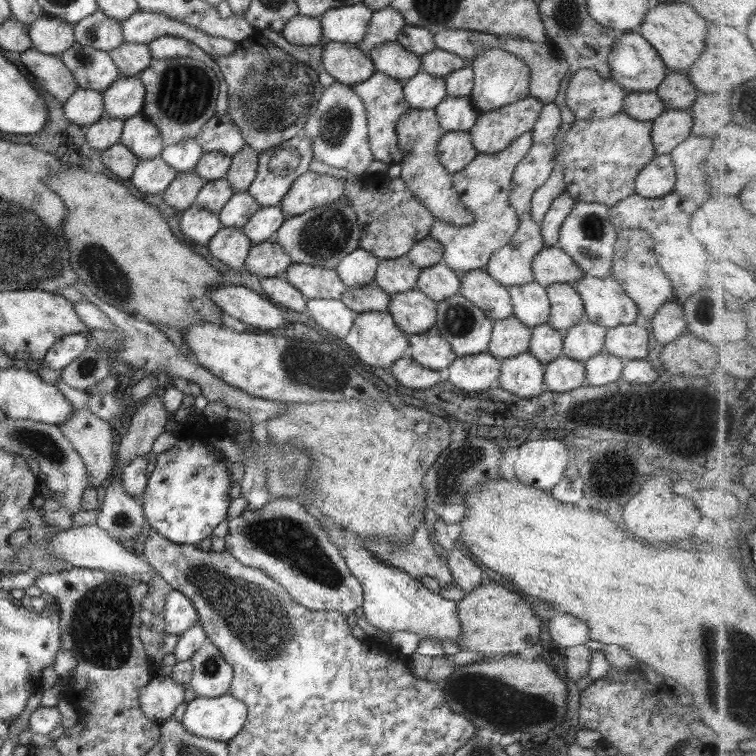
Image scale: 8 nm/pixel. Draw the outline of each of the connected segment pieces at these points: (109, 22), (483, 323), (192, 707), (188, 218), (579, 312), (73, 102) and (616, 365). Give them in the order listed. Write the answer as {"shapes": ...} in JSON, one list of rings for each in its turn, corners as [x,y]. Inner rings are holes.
{"shapes":[[[[98,8],[72,25],[74,42],[109,52],[122,43],[120,21],[107,18]]],[[[459,294],[436,303],[434,327],[456,357],[487,353],[492,323]]],[[[228,692],[215,698],[196,696],[185,706],[181,726],[191,734],[227,742],[242,730],[246,706]]],[[[195,202],[182,212],[178,222],[183,236],[199,246],[205,246],[221,227],[216,213],[202,209]]],[[[561,283],[546,286],[549,301],[547,324],[559,332],[565,332],[584,319],[584,308],[572,284]]],[[[76,88],[62,104],[65,120],[77,126],[88,126],[104,116],[101,92]]],[[[602,347],[586,361],[586,378],[591,386],[605,386],[620,378],[624,360],[608,354]]]]}

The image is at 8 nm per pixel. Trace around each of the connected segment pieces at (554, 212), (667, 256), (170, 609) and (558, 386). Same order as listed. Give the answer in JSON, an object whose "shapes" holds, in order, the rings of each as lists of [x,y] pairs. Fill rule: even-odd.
{"shapes":[[[[563,192],[552,200],[548,211],[544,214],[543,220],[539,223],[540,235],[542,236],[545,247],[553,247],[558,241],[558,232],[561,223],[571,212],[574,200]]],[[[671,192],[657,198],[643,198],[642,196],[633,193],[627,198],[622,198],[621,201],[615,203],[615,206],[608,209],[608,220],[617,231],[629,228],[642,228],[652,238],[658,267],[669,279],[673,300],[680,305],[682,305],[692,294],[707,287],[705,282],[707,275],[706,267],[710,257],[705,247],[691,234],[689,226],[692,214],[698,207],[699,204],[691,198],[684,198]]],[[[171,589],[166,594],[162,612],[161,626],[163,631],[178,637],[193,627],[195,622],[198,622],[198,614],[191,601],[178,590]]],[[[560,356],[544,366],[542,379],[547,390],[573,390],[583,382],[583,364]]]]}

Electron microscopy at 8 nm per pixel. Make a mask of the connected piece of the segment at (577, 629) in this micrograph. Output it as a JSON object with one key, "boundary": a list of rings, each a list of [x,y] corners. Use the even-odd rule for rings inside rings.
{"boundary":[[[555,613],[549,617],[547,632],[554,646],[569,648],[577,646],[589,640],[587,636],[587,625],[571,613]]]}

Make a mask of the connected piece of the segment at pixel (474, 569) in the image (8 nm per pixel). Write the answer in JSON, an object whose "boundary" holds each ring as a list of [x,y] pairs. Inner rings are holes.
{"boundary":[[[452,547],[447,551],[446,558],[454,586],[459,586],[464,593],[468,593],[480,584],[481,570],[463,551]]]}

